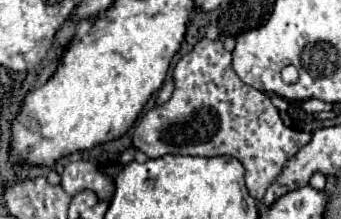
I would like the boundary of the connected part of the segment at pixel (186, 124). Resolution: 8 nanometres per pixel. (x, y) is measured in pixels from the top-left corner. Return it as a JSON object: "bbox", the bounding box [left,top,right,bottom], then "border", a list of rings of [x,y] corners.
{"bbox":[132,37,310,201],"border":[[[206,37],[200,39],[194,45],[194,49],[178,61],[174,69],[174,93],[170,101],[146,111],[138,119],[132,137],[134,147],[146,153],[150,159],[158,159],[164,155],[196,155],[196,157],[230,155],[238,159],[246,169],[244,175],[246,187],[250,195],[258,201],[262,201],[270,183],[280,175],[284,163],[292,155],[296,155],[296,151],[300,151],[300,147],[304,147],[308,141],[310,141],[310,133],[288,129],[282,123],[278,109],[272,105],[266,93],[242,83],[242,79],[232,69],[232,55],[224,49],[222,41],[210,41]]]}

